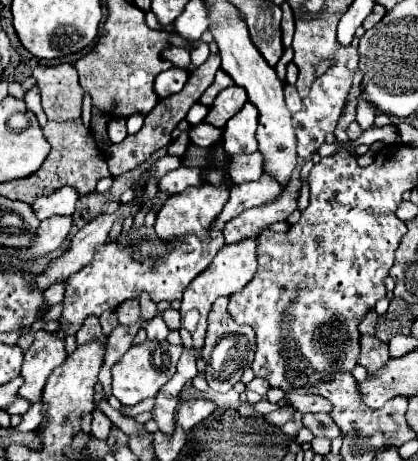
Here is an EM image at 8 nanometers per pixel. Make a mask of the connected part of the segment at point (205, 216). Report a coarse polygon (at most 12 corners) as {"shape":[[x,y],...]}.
{"shape":[[214,183],[166,199],[154,231],[208,241],[228,199]]}

